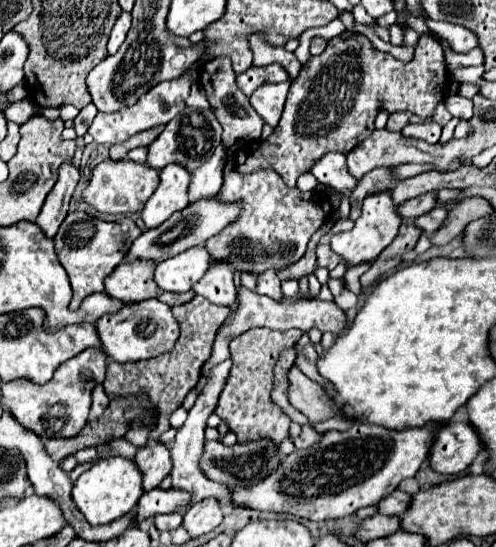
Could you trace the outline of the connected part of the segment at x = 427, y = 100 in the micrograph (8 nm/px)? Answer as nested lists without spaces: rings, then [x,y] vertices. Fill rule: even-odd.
[[[345,32],[329,40],[325,52],[313,56],[299,78],[291,82],[277,128],[267,140],[259,138],[243,144],[235,156],[235,170],[239,174],[251,174],[259,168],[273,168],[287,188],[295,188],[297,178],[309,172],[313,160],[333,150],[347,154],[361,140],[369,138],[375,130],[373,120],[381,102],[387,112],[411,110],[421,118],[429,118],[437,102],[445,98],[447,82],[443,48],[427,34],[421,36],[413,62],[403,64],[391,54],[373,50],[365,36]]]

